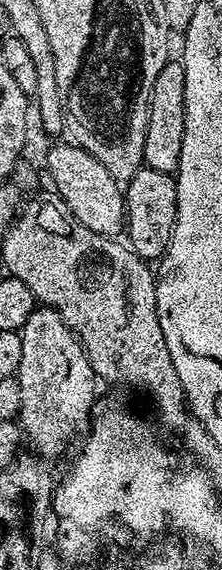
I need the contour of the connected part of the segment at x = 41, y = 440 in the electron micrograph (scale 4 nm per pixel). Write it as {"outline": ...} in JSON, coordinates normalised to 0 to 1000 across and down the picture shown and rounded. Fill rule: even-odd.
{"outline":[[[162,539],[90,582],[108,618],[72,660],[99,702],[99,758],[113,772],[153,779],[149,793],[176,804],[261,802],[311,784],[333,758],[410,737],[432,663],[347,588],[248,542]]]}

